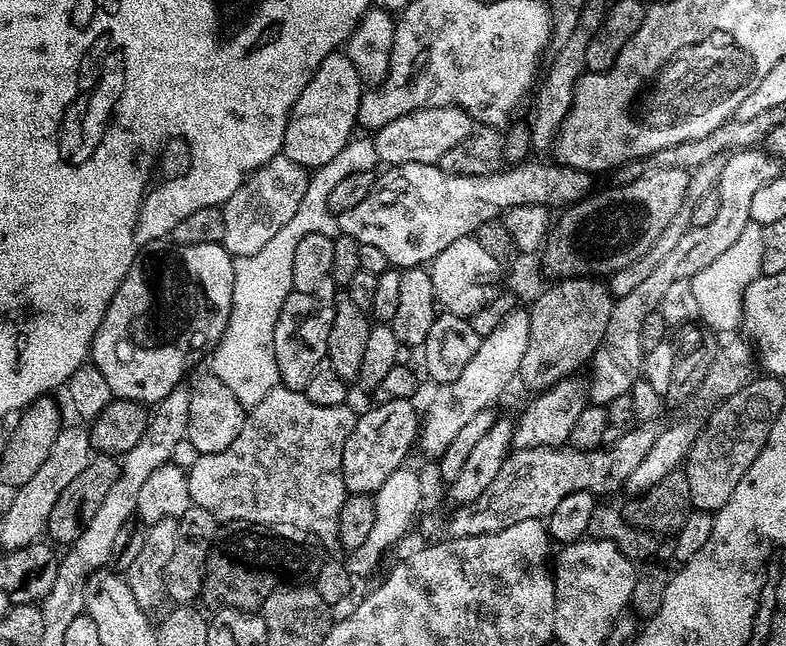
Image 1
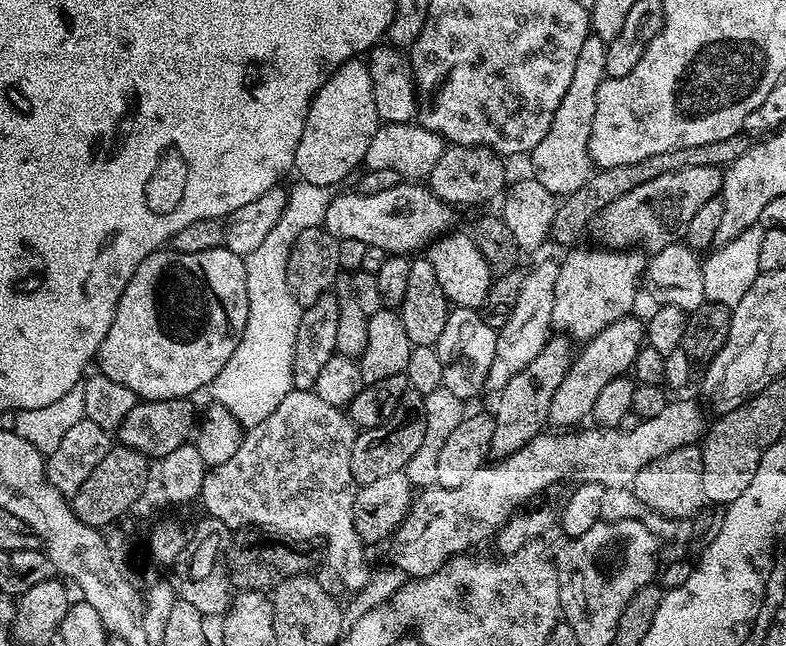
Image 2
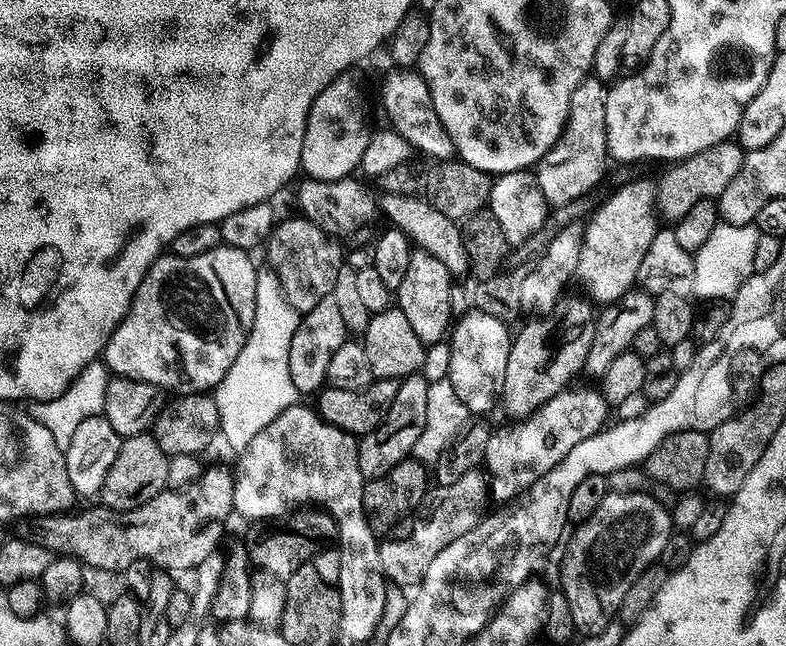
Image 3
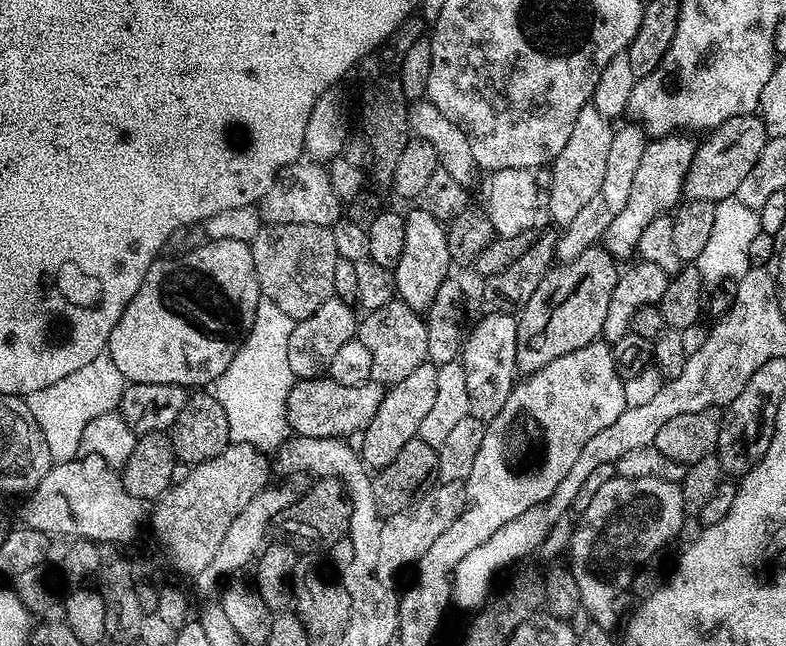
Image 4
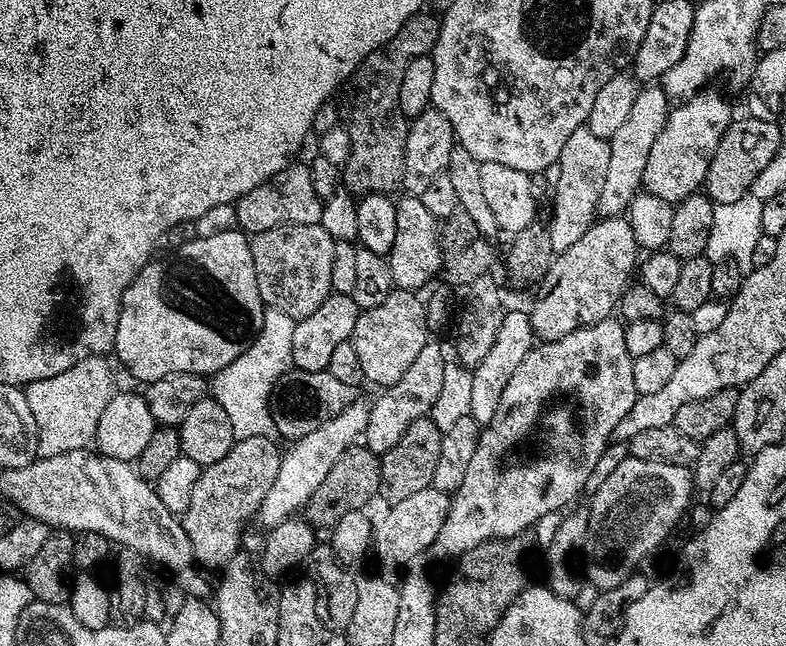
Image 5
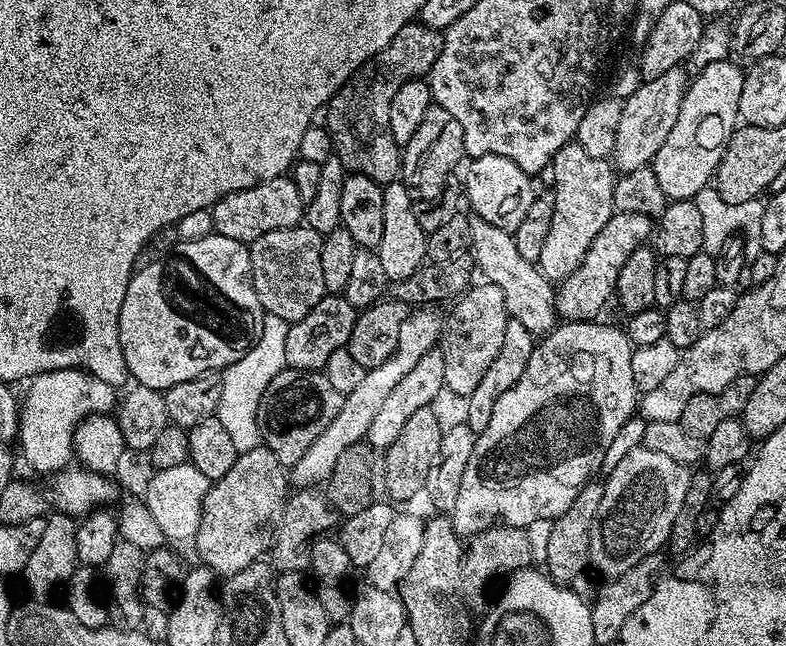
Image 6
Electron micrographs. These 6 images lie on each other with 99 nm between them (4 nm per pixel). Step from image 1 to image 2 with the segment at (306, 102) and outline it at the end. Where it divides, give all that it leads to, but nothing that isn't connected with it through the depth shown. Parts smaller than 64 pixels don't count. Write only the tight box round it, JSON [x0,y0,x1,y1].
[294,58,380,188]

